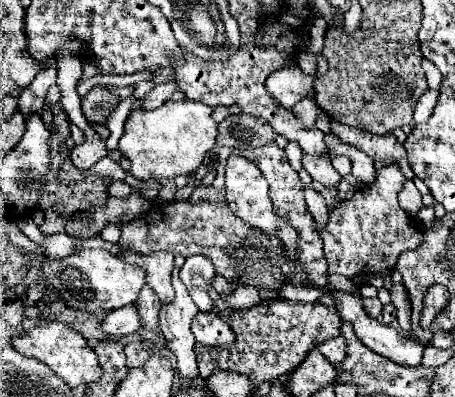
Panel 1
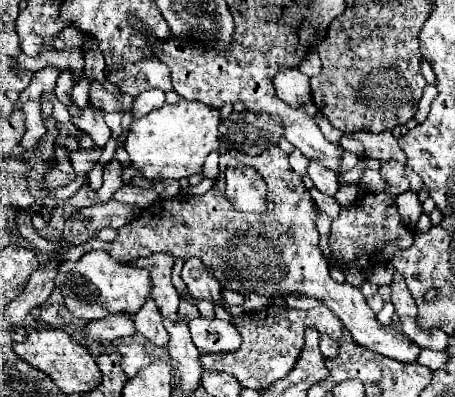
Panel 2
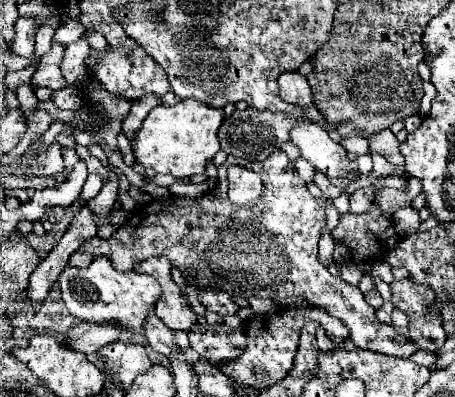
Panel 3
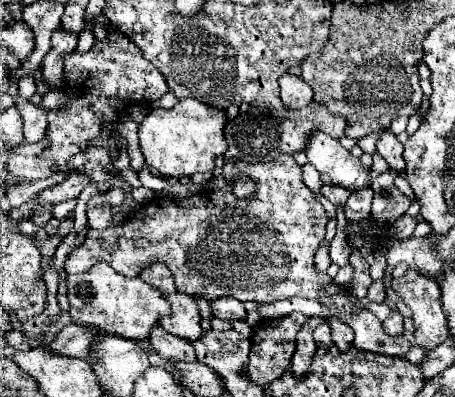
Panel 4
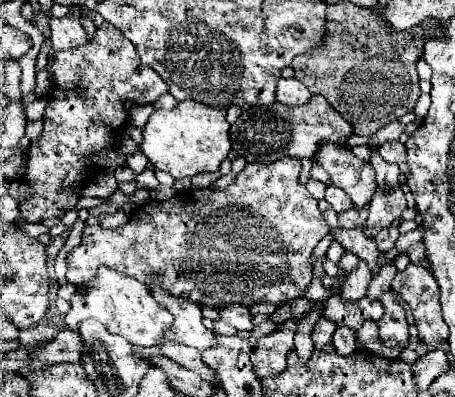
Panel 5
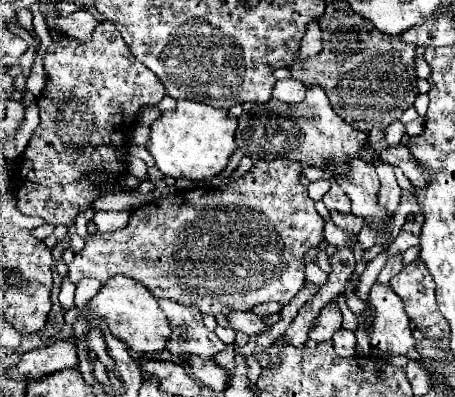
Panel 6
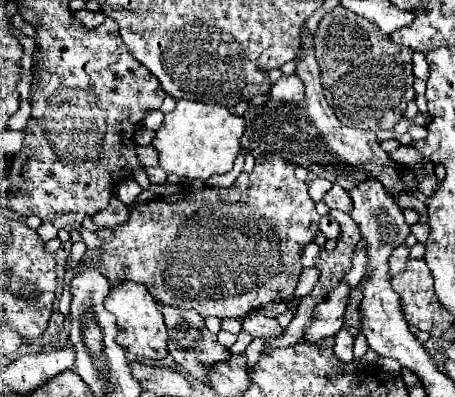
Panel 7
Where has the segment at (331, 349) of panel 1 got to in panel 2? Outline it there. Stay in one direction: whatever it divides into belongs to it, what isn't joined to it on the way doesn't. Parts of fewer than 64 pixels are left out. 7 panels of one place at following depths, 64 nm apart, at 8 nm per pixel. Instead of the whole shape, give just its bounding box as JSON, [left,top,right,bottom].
[320,334,340,358]

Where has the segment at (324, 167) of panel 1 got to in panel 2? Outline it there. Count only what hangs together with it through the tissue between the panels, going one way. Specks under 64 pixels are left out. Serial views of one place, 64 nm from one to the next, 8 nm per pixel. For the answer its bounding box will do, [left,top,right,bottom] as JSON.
[308,160,340,196]

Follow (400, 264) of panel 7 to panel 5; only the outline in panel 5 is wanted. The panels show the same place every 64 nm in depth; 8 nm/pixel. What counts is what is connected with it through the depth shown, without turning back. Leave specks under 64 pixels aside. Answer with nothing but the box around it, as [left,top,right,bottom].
[368,264,396,300]

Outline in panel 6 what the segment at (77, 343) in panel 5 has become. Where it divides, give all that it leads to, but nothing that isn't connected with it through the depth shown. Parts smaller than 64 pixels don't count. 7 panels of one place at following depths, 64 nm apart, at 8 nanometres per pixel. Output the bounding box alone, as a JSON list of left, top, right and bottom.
[8,338,78,380]

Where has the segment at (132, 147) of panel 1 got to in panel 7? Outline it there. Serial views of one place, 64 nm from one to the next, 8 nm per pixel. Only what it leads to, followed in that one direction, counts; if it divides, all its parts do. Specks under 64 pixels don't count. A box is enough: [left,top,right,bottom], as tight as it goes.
[152,100,244,180]

